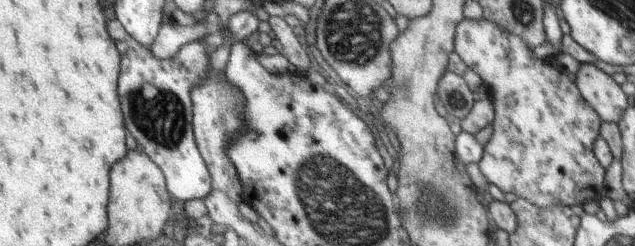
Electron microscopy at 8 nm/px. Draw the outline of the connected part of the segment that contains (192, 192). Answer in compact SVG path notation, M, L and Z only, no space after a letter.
M118 19L111 21L110 34L121 53L119 95L123 99L127 129L135 135L138 148L165 172L167 187L176 202L205 200L213 189L213 181L196 142L192 89L210 71L208 44L202 39L181 45L174 61L163 63L163 59L155 58L155 51L137 42Z

